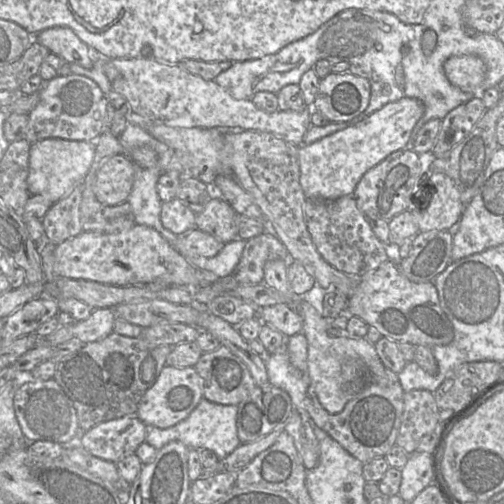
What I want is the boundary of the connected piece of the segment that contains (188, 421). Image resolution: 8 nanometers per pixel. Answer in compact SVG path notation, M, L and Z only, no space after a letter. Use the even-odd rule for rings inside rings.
M203 397L187 418L170 428L161 429L146 425L145 441L156 450L161 449L172 441L180 441L189 448L199 451L202 449L211 450L221 460L226 458L241 444L236 427L237 411L238 405L218 404Z

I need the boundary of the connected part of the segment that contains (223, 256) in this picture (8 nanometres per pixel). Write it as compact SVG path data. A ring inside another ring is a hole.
M237 238L227 244L214 257L191 256L185 259L195 267L212 272L217 277L222 278L230 275L240 262L246 240Z

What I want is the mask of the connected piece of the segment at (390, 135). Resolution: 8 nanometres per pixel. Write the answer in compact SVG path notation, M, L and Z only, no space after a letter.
M405 97L384 105L354 126L337 131L309 145L301 145L299 147L300 184L306 198L334 200L343 196L352 196L357 183L369 169L391 153L410 147L412 130L423 114L424 105L421 101Z

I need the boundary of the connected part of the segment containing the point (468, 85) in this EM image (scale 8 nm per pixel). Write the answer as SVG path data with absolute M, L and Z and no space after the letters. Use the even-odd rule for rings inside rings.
M462 55L448 58L444 73L449 82L464 92L477 94L486 75L486 65L478 56Z

